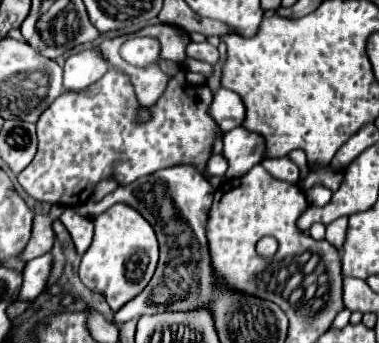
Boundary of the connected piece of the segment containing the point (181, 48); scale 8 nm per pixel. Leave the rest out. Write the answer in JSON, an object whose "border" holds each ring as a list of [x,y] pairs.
{"border":[[[160,23],[160,25],[144,27],[140,35],[150,35],[160,41],[162,59],[168,59],[174,63],[182,63],[186,59],[186,45],[190,43],[190,35],[186,31]]]}

